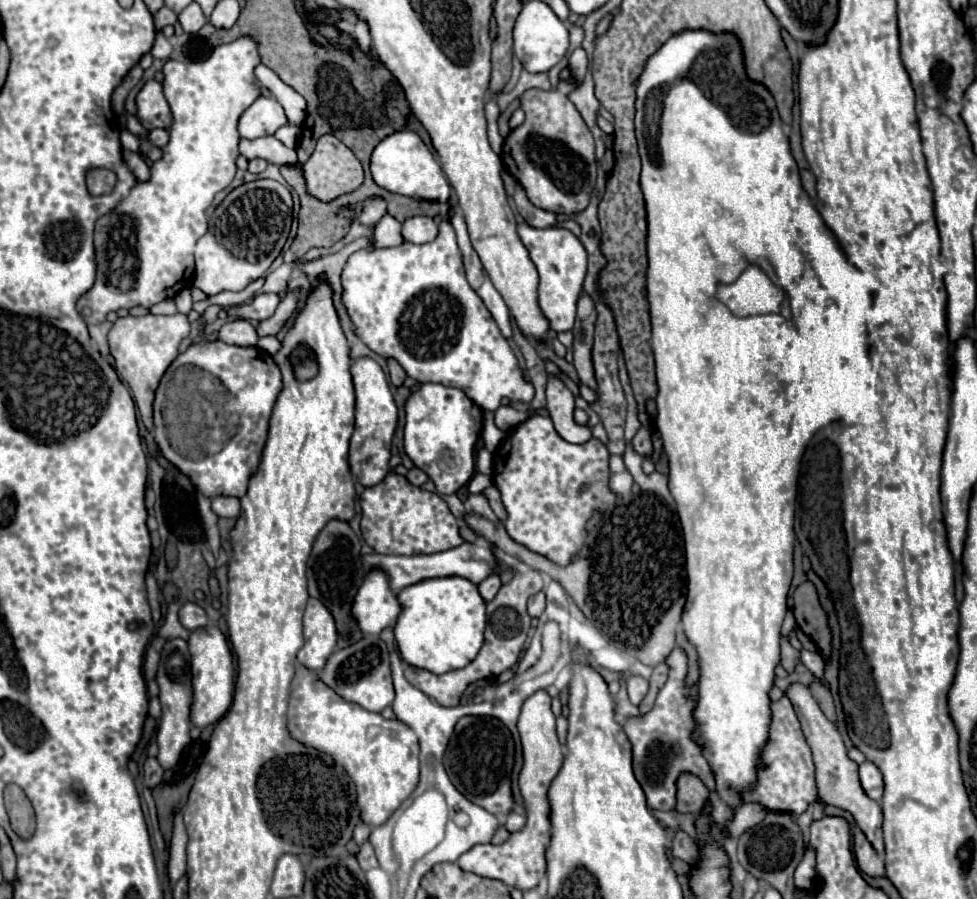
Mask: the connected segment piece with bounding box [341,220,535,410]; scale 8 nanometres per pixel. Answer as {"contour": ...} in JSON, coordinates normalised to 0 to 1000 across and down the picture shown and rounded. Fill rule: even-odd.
{"contour":[[[460,245],[449,251],[449,263],[437,271],[412,269],[404,276],[372,276],[357,285],[349,305],[349,334],[363,363],[363,372],[372,383],[392,398],[404,398],[427,425],[449,425],[474,434],[490,454],[509,456],[513,443],[541,447],[548,438],[546,429],[535,423],[521,380],[509,365],[503,347],[480,318],[472,291],[472,280],[466,267],[466,256]]]}

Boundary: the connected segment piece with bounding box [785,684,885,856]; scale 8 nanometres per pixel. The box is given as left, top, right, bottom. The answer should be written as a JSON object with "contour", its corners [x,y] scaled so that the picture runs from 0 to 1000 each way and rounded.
{"contour":[[[810,761],[803,768],[803,774],[810,779],[814,794],[820,803],[820,812],[824,816],[824,823],[832,836],[832,848],[834,848],[834,872],[836,872],[836,885],[851,897],[857,897],[865,903],[871,903],[871,908],[875,910],[875,917],[881,921],[881,925],[887,930],[887,934],[892,937],[892,941],[898,945],[898,950],[906,950],[904,948],[904,928],[902,928],[902,897],[898,892],[894,892],[881,877],[879,872],[879,861],[877,861],[877,850],[873,845],[869,845],[865,828],[855,810],[853,803],[849,803],[844,799],[844,794],[840,792],[840,788],[836,785],[834,776],[830,774],[828,765],[824,761]]]}

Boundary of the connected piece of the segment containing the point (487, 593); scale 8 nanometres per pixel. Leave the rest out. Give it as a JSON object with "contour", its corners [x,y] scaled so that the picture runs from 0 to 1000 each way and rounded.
{"contour":[[[501,641],[498,645],[494,645],[494,647],[488,652],[490,663],[494,665],[494,670],[503,670],[503,667],[507,665],[507,661],[509,661],[511,654],[513,654],[513,645],[511,645],[511,641]]]}

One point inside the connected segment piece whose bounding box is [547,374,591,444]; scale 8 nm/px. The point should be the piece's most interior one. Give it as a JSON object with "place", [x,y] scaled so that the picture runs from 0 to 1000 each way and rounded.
{"place":[573,447]}

